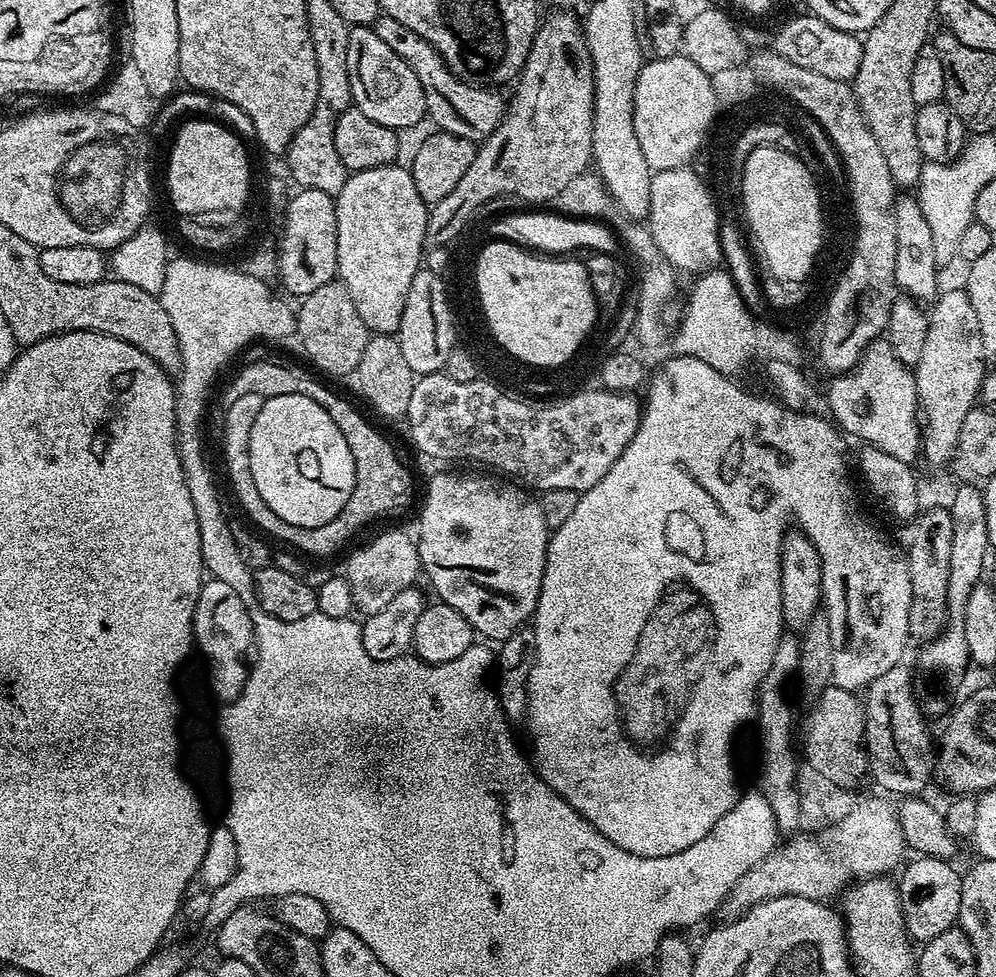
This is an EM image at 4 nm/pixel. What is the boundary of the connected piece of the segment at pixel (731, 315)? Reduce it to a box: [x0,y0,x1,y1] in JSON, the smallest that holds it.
[673,269,757,375]

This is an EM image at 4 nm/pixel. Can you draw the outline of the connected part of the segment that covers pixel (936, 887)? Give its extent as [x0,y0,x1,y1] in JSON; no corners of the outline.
[899,855,962,942]

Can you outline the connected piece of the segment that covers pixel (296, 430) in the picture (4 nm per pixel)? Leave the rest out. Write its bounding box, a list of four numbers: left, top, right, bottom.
[248,394,354,530]

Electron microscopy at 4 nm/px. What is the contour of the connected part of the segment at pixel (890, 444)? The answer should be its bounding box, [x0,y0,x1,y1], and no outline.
[826,339,922,464]

